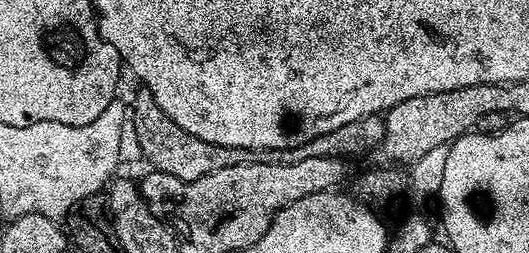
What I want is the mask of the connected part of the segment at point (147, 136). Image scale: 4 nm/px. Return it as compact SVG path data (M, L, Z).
M139 89L139 92L135 95L135 100L130 100L129 118L134 128L137 129L143 159L146 162L151 162L150 166L154 170L161 173L169 173L173 177L181 177L181 181L193 181L197 177L205 177L205 173L213 173L217 169L225 169L229 165L241 165L242 163L252 162L253 152L249 149L213 145L209 141L201 141L201 137L193 137L193 133L185 133L185 129L181 129L181 125L177 125L177 121L173 121L173 117L169 117L169 113L165 113L165 109L161 109L161 105L157 105L153 93L149 93L146 89Z

